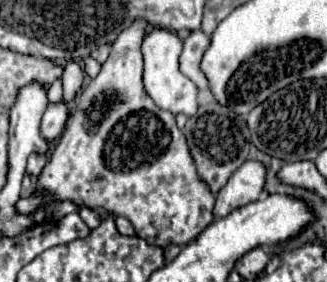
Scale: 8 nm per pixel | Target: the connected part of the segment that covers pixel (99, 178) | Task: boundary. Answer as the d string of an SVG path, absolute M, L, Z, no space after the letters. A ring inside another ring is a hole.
M136 20L132 28L124 30L112 44L110 56L102 64L102 70L98 72L98 76L92 78L84 90L80 90L80 96L76 98L76 108L70 112L66 128L34 186L36 192L42 192L44 196L44 204L38 206L30 214L34 224L40 224L44 220L44 214L50 210L50 202L70 200L78 206L104 208L114 216L128 218L142 240L148 240L148 244L166 248L168 244L180 244L180 246L190 244L214 220L212 208L214 208L216 196L210 192L208 184L198 176L194 158L188 150L182 130L176 126L174 114L158 108L152 102L152 98L144 92L142 54L140 54L144 32L146 32L144 20ZM110 96L116 96L116 102L106 106L104 118L100 122L92 122L88 110L94 104L106 104Z

